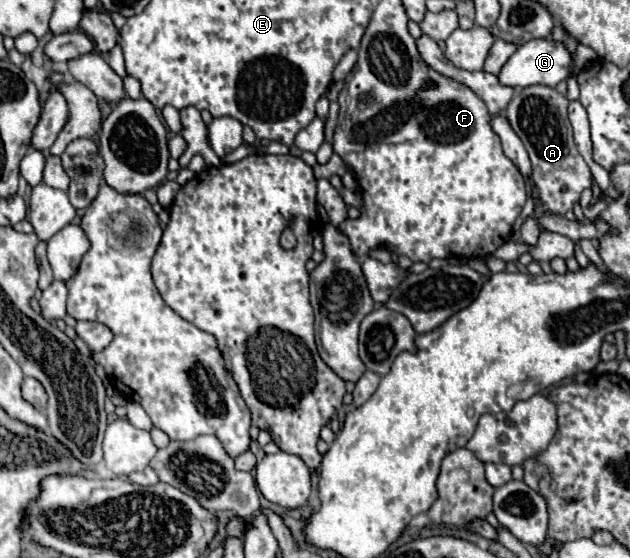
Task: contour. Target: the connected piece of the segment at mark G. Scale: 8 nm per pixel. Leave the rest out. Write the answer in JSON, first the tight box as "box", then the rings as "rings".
{"box":[498,40,570,88],"rings":[[[528,40],[516,48],[516,52],[502,66],[498,80],[502,86],[510,88],[528,88],[534,84],[544,84],[554,88],[558,82],[566,80],[570,72],[570,54],[562,42],[554,40]]]}

